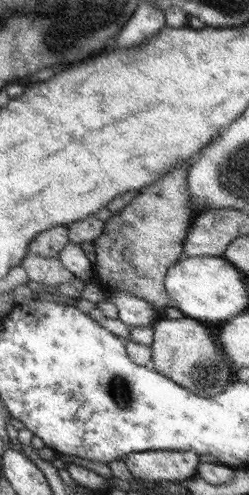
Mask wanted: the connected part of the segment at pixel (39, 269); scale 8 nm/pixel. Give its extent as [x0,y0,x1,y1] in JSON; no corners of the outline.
[21,254,77,287]

